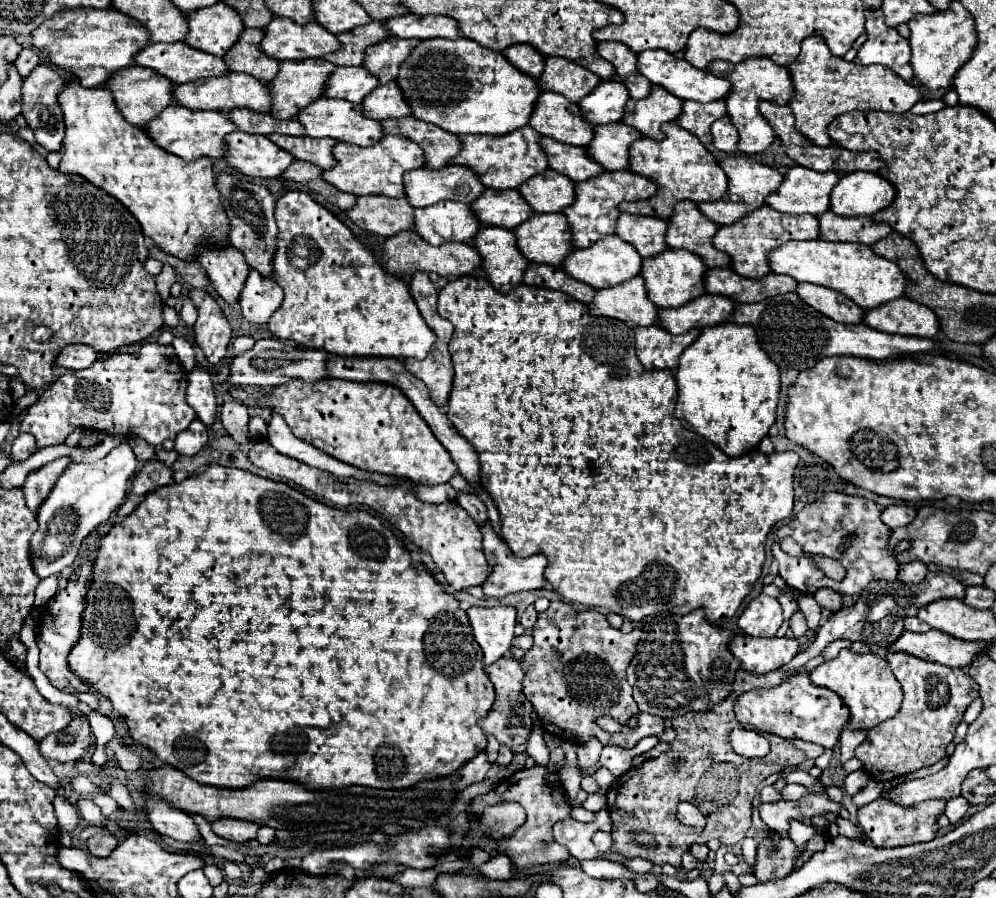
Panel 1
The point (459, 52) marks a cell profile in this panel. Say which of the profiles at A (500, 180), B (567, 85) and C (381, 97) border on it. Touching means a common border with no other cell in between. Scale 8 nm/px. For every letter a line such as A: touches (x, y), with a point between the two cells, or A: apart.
A: touches (494, 135)
B: touches (540, 85)
C: touches (404, 96)

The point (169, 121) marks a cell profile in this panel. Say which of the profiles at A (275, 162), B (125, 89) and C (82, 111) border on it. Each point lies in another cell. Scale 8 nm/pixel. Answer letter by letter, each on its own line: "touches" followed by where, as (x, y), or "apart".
A: touches (227, 143)
B: touches (159, 114)
C: touches (170, 151)

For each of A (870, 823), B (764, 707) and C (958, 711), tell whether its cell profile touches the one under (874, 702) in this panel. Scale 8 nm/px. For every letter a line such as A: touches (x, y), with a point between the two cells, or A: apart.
A: apart
B: touches (835, 693)
C: touches (901, 689)

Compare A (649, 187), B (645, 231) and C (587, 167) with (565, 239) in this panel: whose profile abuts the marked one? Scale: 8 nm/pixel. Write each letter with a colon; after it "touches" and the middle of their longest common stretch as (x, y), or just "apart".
A: touches (570, 228)
B: apart
C: apart

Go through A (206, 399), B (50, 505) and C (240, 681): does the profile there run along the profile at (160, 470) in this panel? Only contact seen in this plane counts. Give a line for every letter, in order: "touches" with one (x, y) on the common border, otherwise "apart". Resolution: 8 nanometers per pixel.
A: apart
B: touches (133, 478)
C: touches (159, 487)

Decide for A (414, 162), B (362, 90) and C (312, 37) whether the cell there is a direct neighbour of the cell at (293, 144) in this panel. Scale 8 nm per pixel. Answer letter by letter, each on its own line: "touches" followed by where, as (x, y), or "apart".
A: touches (333, 157)
B: apart
C: apart

